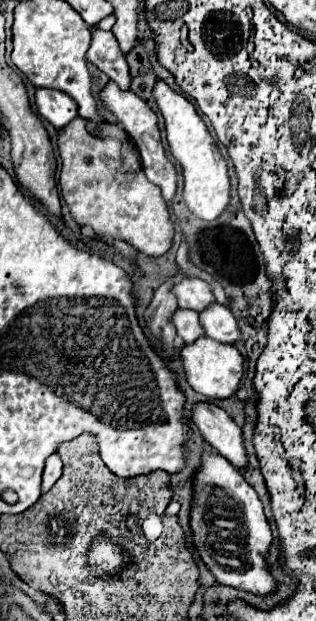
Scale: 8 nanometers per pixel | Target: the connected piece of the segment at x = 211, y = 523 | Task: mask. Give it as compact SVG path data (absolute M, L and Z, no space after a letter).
M211 447L203 449L201 465L193 479L189 527L193 533L193 547L215 575L217 583L257 595L269 595L275 589L273 577L265 573L263 557L271 543L271 527L265 519L263 505L255 489L243 479L241 471Z

